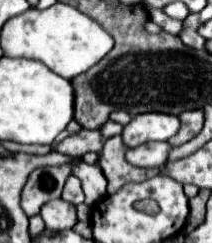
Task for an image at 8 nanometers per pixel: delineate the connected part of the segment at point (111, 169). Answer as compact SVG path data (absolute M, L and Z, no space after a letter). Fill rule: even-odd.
M121 135L117 137L109 137L103 145L103 151L99 153L99 161L97 165L103 169L109 185L107 185L107 193L117 193L125 183L141 183L145 179L155 177L161 169L141 169L135 167L131 163L127 163L125 159L125 143L121 139Z

